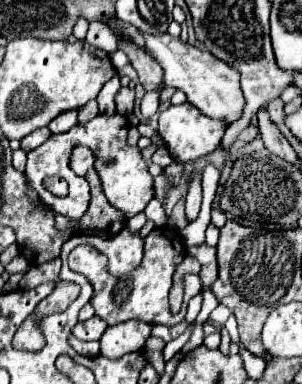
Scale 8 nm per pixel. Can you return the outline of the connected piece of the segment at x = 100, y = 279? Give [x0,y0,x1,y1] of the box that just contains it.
[70,227,202,327]

